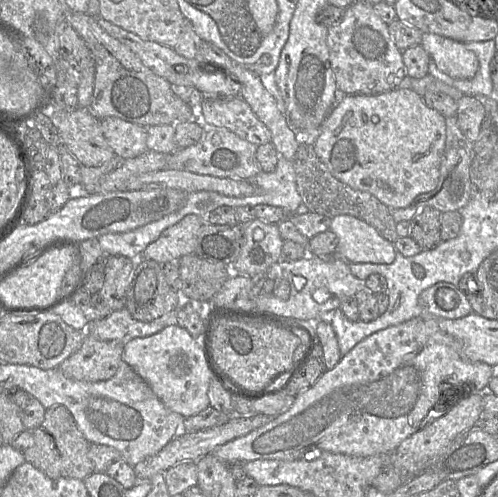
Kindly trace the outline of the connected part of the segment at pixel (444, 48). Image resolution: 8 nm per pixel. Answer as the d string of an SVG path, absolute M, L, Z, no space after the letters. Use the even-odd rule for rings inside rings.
M423 33L421 46L437 68L454 79L471 79L479 68L478 57L462 42L437 34Z

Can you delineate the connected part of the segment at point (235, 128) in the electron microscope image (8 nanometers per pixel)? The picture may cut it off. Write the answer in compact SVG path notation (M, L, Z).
M241 97L203 98L201 112L205 121L224 127L256 146L271 142L271 132Z

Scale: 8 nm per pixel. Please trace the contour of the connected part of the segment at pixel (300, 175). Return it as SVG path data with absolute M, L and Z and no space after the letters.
M303 137L294 157L294 169L296 173L296 185L302 203L309 211L329 218L338 215L350 215L359 218L374 227L382 237L394 243L398 239L396 232L396 222L391 214L391 210L380 202L372 194L359 191L340 182L319 160L316 155L314 137Z

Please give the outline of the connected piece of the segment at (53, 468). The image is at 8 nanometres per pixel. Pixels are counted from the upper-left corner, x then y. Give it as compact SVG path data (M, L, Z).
M64 406L46 409L42 423L34 428L31 434L31 445L23 452L23 457L47 477L74 478L83 481L95 472L89 457L90 443L77 428L72 415Z

